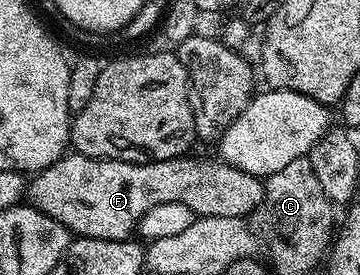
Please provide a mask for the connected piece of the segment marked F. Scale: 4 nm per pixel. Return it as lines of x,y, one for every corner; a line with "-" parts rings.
67,152
57,158
51,166
37,171
28,182
28,202
40,212
52,216
64,224
71,235
84,238
99,238
105,242
125,242
138,229
138,222
150,208
156,208
161,202
182,200
184,192
195,185
206,185
206,190
214,186
214,194
222,194
222,216
245,219
254,213
262,203
266,191
263,179
249,174
235,166
227,166
221,160
215,162
197,162
194,156
173,158
167,162
141,160
142,162
122,162
113,158
89,158
77,152

